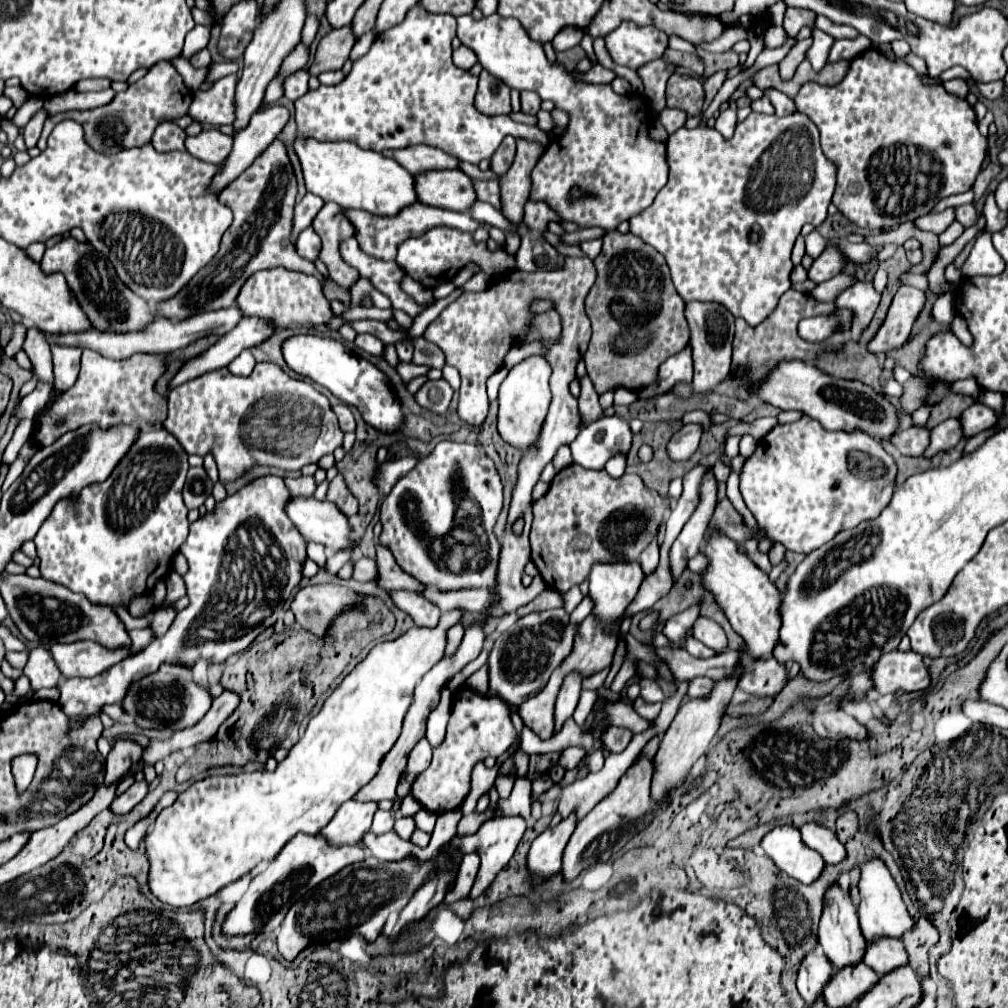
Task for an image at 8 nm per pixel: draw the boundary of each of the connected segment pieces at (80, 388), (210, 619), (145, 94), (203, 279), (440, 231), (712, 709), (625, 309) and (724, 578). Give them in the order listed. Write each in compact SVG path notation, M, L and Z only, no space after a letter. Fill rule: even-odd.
M92 349L82 351L82 367L76 383L64 391L50 407L44 407L34 419L34 441L40 447L52 445L64 433L74 431L82 425L98 425L100 429L110 429L114 425L126 423L138 429L150 429L164 423L168 413L166 399L156 393L154 385L166 371L166 357L154 353L134 353L128 359L112 361L92 353ZM60 421L60 425L54 425Z
M264 475L264 477L250 481L248 485L238 489L234 495L230 495L222 503L218 503L214 513L206 513L204 517L194 521L190 525L188 539L180 547L180 553L188 561L188 571L184 575L184 583L186 583L186 591L190 597L190 605L176 615L176 619L170 625L170 629L166 631L166 635L152 641L144 651L140 651L132 657L126 657L118 665L110 667L108 671L104 671L92 679L80 679L80 677L62 679L60 681L60 707L70 717L76 717L76 719L84 719L88 715L100 713L102 705L120 703L124 699L130 683L140 681L148 673L154 673L160 667L160 663L166 661L166 663L180 663L180 665L192 667L202 655L208 661L220 663L220 661L228 659L232 653L244 651L266 627L270 627L278 619L278 615L284 611L282 607L290 599L292 589L300 583L302 563L306 559L306 543L304 543L300 531L292 525L292 521L284 513L288 495L290 493L288 493L282 477ZM260 523L274 537L276 545L280 547L280 555L270 553L270 551L260 553Z
M160 61L160 63L156 63L156 67L150 67L150 71L142 79L132 83L124 93L118 93L110 105L96 107L90 111L66 111L66 113L50 115L44 123L44 131L38 141L38 149L42 149L42 151L46 149L46 139L52 133L54 125L68 117L82 123L86 137L90 139L90 145L98 153L116 153L120 149L138 147L152 139L152 133L162 117L168 117L168 119L182 117L182 115L186 115L190 103L192 103L192 91L188 89L188 97L186 97L186 85L184 85L182 77L178 75L178 71L168 61Z
M276 139L256 161L228 185L220 193L220 201L226 203L234 213L234 223L224 233L220 241L220 251L216 257L192 277L192 281L176 293L176 297L168 301L160 301L156 305L158 317L172 317L172 321L182 321L184 317L192 317L202 311L214 311L222 307L230 307L236 303L236 293L240 293L240 285L262 269L286 267L294 271L304 271L314 275L321 283L324 277L316 271L314 263L302 259L296 253L296 247L290 243L292 233L292 215L294 215L294 199L296 199L296 177L292 165L286 155L286 147L280 139Z
M432 227L432 229L428 229L420 237L406 239L398 247L396 263L412 279L416 279L420 285L424 285L426 289L434 289L434 287L438 287L442 283L452 281L456 277L456 273L460 269L464 269L468 263L478 265L488 275L498 275L498 273L506 273L506 271L512 271L514 269L514 257L506 255L502 249L490 251L486 247L486 243L476 243L470 233L452 229L452 227Z
M738 675L724 677L724 681L714 681L714 687L710 691L708 699L690 699L688 703L684 703L678 709L672 725L668 727L668 731L662 737L660 749L656 753L656 773L652 779L652 797L658 799L668 789L678 787L680 781L686 779L694 761L698 761L710 749L712 737L716 735L720 721L724 717L724 711L730 705L732 695L736 691L736 677Z
M618 231L606 233L604 247L600 255L594 259L594 265L598 271L598 279L586 297L586 313L592 323L592 337L584 353L586 373L592 379L598 395L610 391L612 385L622 385L630 391L636 391L640 387L654 383L660 363L680 353L688 345L690 331L684 317L684 301L680 299L680 295L672 285L664 257L654 247L650 247L632 233L626 235Z
M712 529L712 533L704 537L700 553L708 561L706 569L700 573L702 589L714 595L716 605L722 609L732 629L744 639L752 657L770 657L780 631L782 593L778 591L778 587L746 553L740 551L740 545L736 541L732 541L718 529Z

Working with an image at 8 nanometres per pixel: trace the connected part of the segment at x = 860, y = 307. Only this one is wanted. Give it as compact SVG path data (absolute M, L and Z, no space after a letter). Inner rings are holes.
M878 265L872 267L864 281L856 281L856 285L848 287L838 299L836 299L836 305L844 307L844 309L852 309L854 311L854 323L852 323L852 329L850 329L850 337L856 341L862 333L862 329L868 325L868 321L872 319L878 303L880 303L880 293L874 289L872 285L872 279L874 279L874 273L876 273Z

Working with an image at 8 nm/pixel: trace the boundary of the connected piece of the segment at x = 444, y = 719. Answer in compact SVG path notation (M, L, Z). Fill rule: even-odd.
M446 689L442 693L442 699L440 699L440 705L430 713L428 717L428 729L426 729L426 739L432 747L440 745L444 741L444 735L446 735L446 723L448 723L448 717L450 717L450 689Z

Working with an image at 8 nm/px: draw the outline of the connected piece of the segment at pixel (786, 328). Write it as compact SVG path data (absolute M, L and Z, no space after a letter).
M788 289L774 313L768 315L766 321L762 321L760 325L756 327L750 327L744 319L736 319L736 335L734 335L734 355L732 355L732 365L738 367L738 363L764 363L764 373L768 371L770 365L774 365L776 361L782 361L782 359L800 359L800 361L808 361L812 363L814 361L814 355L820 351L820 349L832 349L832 347L840 347L846 343L848 335L846 333L836 333L834 337L830 337L828 341L820 343L820 345L814 345L814 343L808 343L808 341L802 341L798 337L798 331L796 331L796 325L800 319L804 317L816 317L816 315L830 315L834 313L836 305L834 303L820 303L812 297L808 297L806 293L798 293L794 289Z

